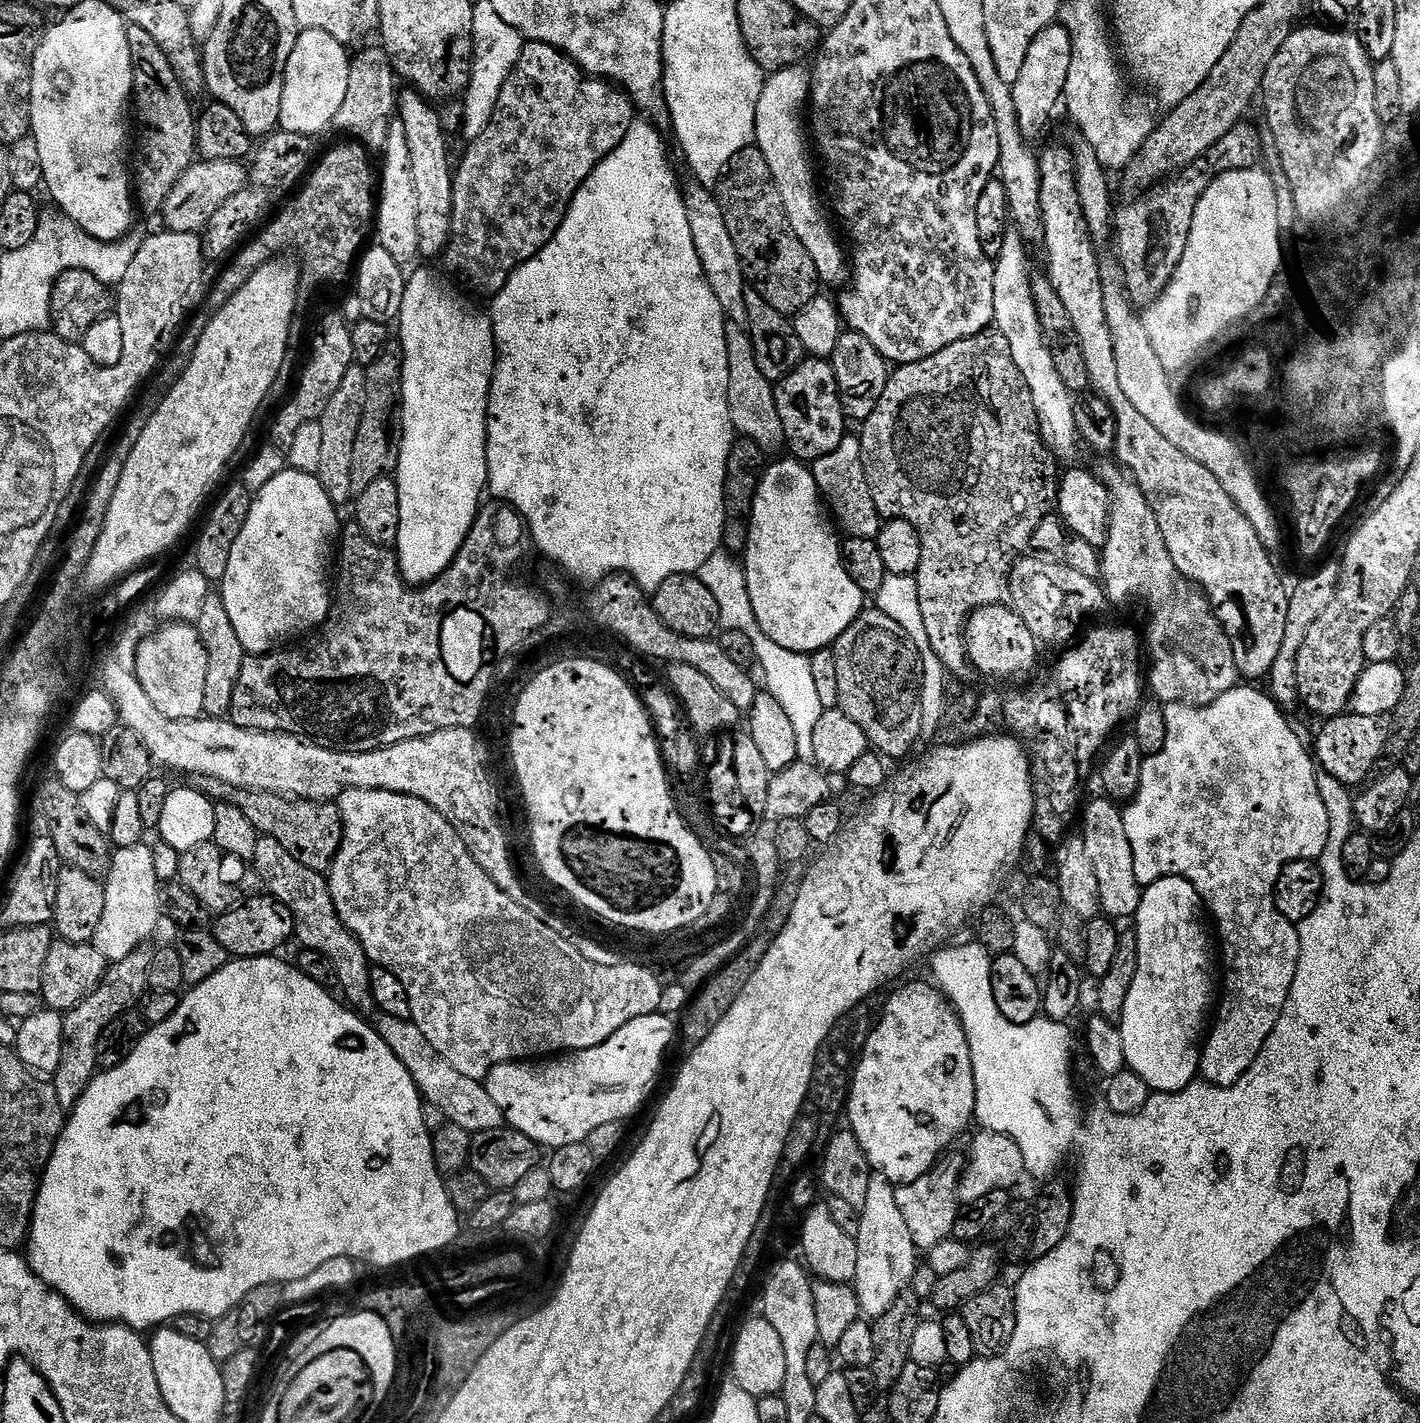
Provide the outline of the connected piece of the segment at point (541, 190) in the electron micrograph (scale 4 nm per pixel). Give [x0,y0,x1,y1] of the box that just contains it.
[442,40,634,298]

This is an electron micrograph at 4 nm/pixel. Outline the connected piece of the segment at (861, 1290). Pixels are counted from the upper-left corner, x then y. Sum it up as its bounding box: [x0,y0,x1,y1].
[854,1174,918,1317]

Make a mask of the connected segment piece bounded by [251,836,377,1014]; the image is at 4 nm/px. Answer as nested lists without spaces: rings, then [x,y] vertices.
[[[260,836],[257,839],[251,863],[256,867],[257,874],[264,879],[264,884],[268,887],[265,888],[267,895],[289,908],[295,924],[295,939],[300,939],[310,951],[325,956],[332,963],[332,968],[336,971],[336,980],[344,991],[343,999],[357,1013],[375,1013],[377,1004],[372,996],[372,968],[369,958],[355,936],[341,922],[328,889],[327,879],[321,873],[310,870],[310,866],[294,858],[290,850],[285,850],[279,842],[274,842],[274,838],[269,836]]]

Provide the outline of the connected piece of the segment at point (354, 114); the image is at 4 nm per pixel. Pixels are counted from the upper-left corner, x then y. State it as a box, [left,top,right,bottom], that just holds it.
[333,47,398,150]

